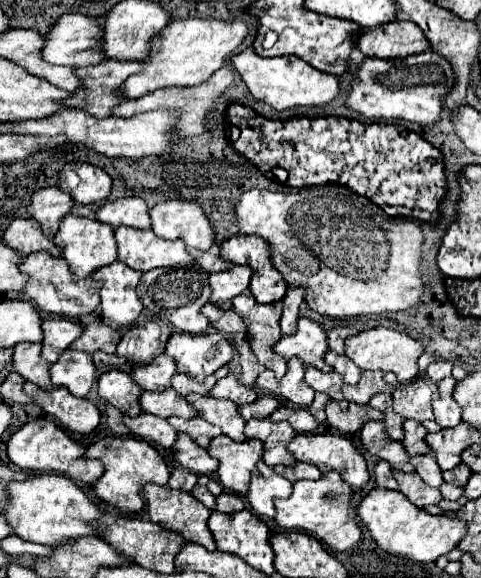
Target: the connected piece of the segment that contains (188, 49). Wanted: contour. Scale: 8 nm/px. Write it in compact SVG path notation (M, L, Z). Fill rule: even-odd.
M173 19L153 41L153 53L145 61L145 69L131 75L123 85L123 95L127 99L137 99L161 87L193 87L205 83L247 37L245 21L221 21L221 19Z

